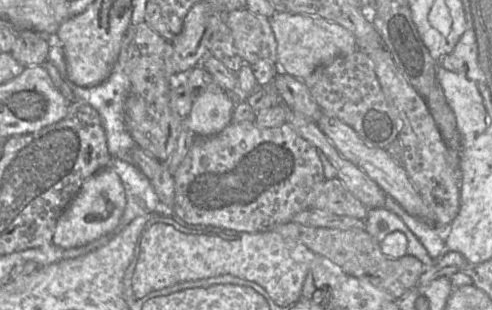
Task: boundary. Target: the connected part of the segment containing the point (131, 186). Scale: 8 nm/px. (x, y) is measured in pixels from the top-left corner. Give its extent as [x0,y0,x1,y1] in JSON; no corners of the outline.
[109,159,161,229]

